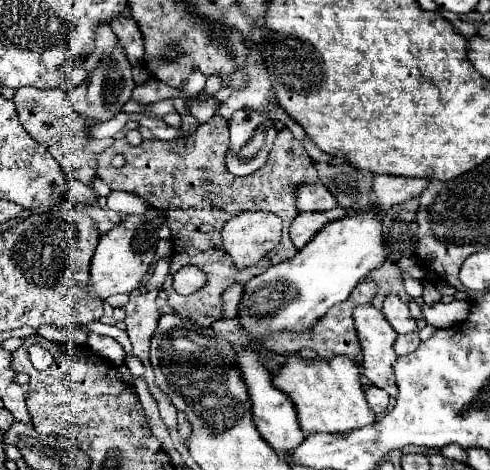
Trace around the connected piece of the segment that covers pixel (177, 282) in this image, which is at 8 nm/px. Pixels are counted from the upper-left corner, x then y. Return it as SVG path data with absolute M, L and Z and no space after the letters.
M186 266L186 268L180 268L174 276L172 276L172 286L178 294L192 294L196 290L200 290L206 282L206 276L194 268L194 266Z

